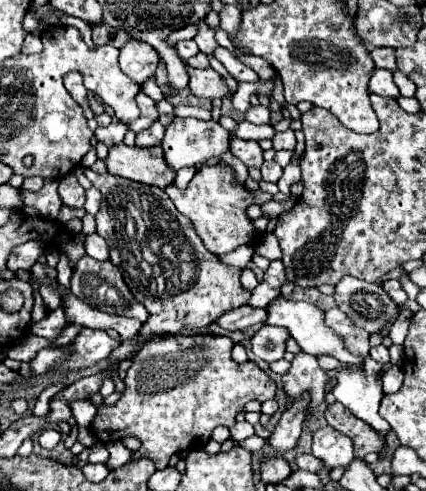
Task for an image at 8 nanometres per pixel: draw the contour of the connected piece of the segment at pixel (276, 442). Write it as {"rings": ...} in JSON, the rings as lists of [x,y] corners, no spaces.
{"rings":[[[294,402],[294,406],[282,414],[276,430],[268,438],[272,450],[288,452],[296,446],[302,432],[302,410],[306,410],[306,402]]]}

